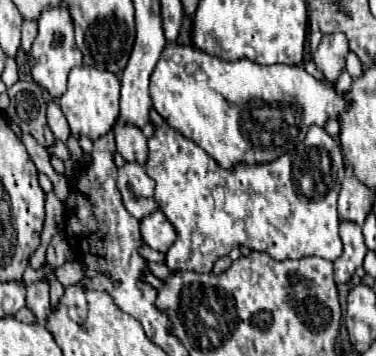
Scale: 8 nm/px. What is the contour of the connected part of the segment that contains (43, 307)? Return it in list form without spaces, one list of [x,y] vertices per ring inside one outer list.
[[[41,279],[33,285],[27,287],[27,307],[35,313],[37,321],[47,321],[49,319],[49,285],[47,279]]]

